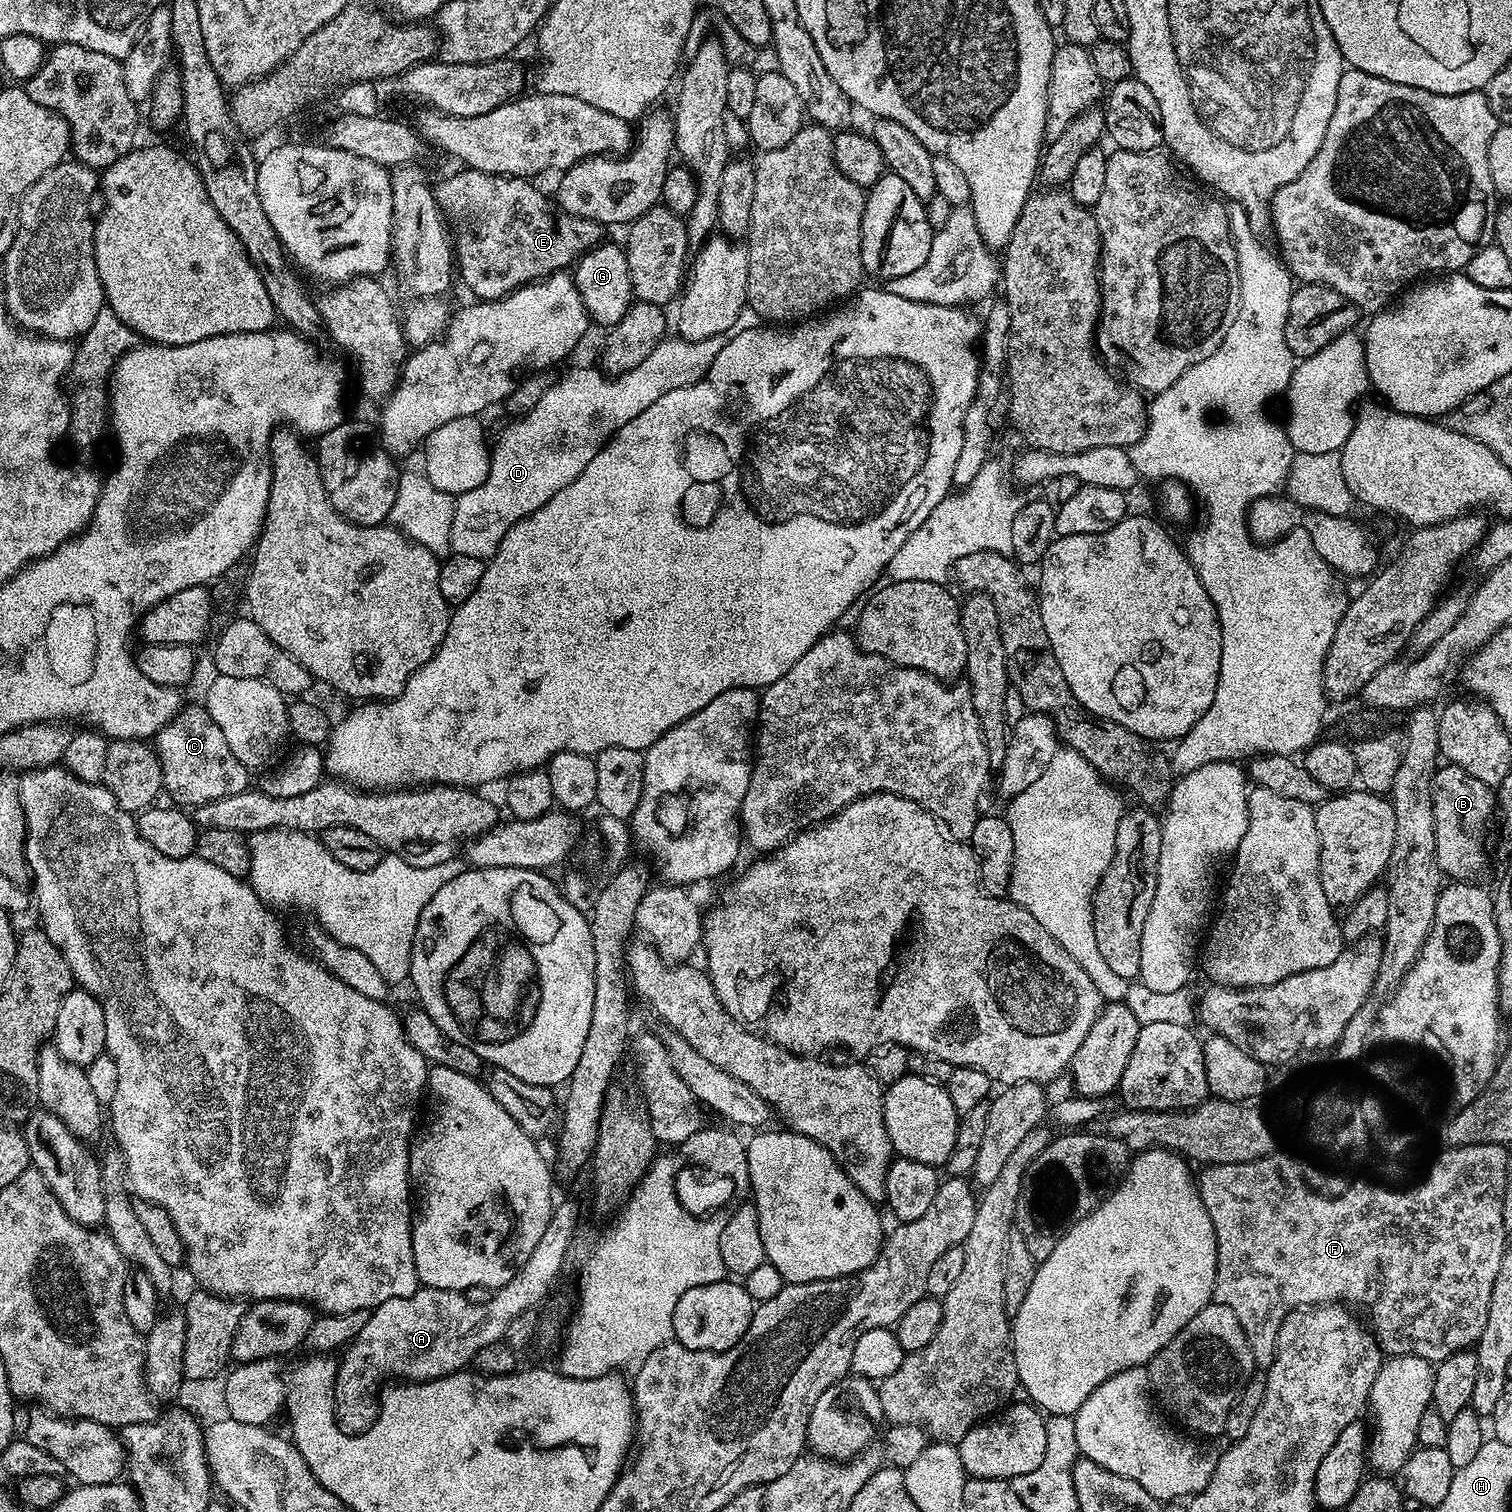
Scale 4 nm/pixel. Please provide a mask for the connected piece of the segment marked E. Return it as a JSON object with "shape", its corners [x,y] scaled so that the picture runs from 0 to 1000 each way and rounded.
{"shape":[[[313,111],[304,113],[307,114],[289,121],[287,126],[292,141],[300,149],[304,187],[305,185],[315,199],[331,198],[347,188],[378,178],[385,167],[400,158],[395,146],[369,139],[363,128],[356,127],[351,118],[323,116]]]}

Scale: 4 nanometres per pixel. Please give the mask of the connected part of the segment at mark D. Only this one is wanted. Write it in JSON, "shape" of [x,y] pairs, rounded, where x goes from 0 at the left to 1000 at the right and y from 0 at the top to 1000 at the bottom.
{"shape":[[[472,221],[472,224],[467,224],[464,226],[457,228],[456,225],[449,224],[440,224],[437,226],[433,231],[430,231],[429,235],[419,245],[414,245],[411,249],[403,249],[397,245],[396,243],[381,243],[376,246],[370,252],[363,253],[362,257],[353,266],[353,269],[349,272],[346,273],[333,286],[331,287],[324,296],[323,305],[323,313],[321,319],[313,324],[308,324],[305,328],[301,329],[300,341],[298,347],[298,364],[301,366],[311,366],[319,371],[323,371],[329,364],[332,356],[337,351],[337,348],[342,347],[345,343],[348,343],[353,337],[361,335],[369,324],[377,321],[385,311],[399,296],[400,294],[407,288],[417,276],[422,276],[427,269],[435,266],[438,261],[443,258],[448,258],[462,253],[470,245],[472,237],[478,234],[479,221]]]}

